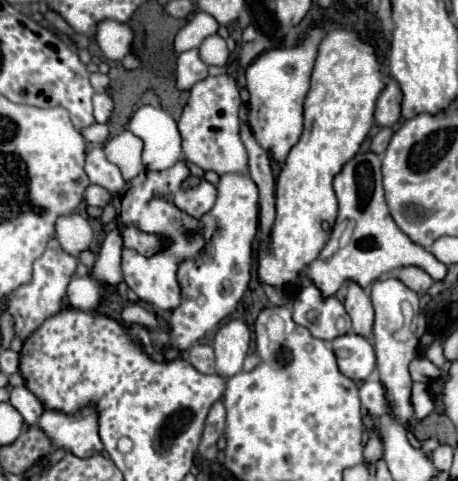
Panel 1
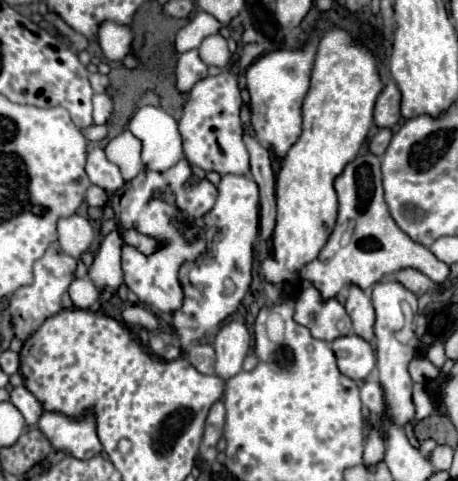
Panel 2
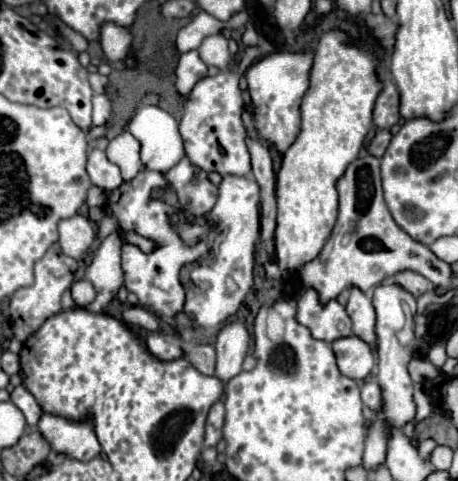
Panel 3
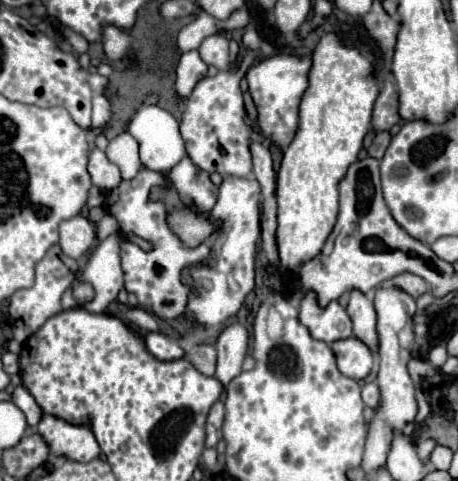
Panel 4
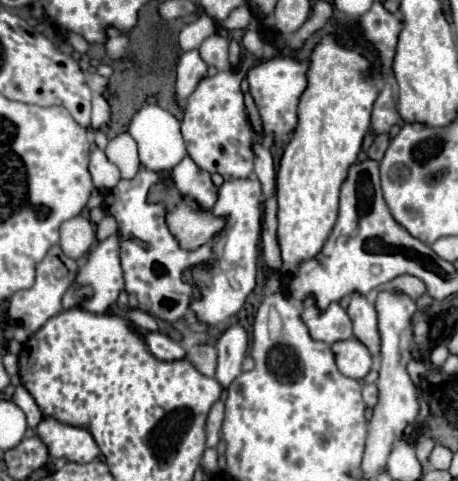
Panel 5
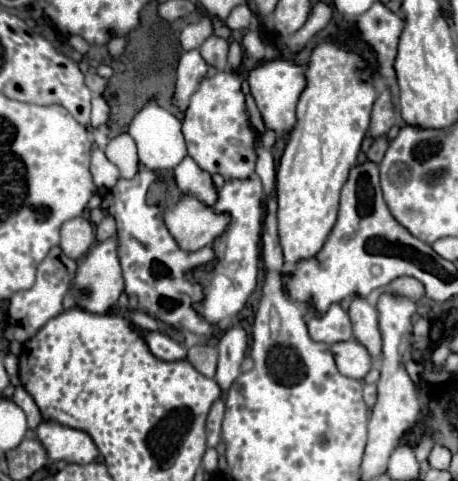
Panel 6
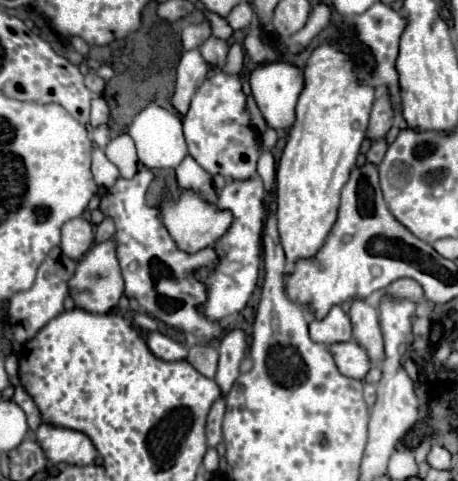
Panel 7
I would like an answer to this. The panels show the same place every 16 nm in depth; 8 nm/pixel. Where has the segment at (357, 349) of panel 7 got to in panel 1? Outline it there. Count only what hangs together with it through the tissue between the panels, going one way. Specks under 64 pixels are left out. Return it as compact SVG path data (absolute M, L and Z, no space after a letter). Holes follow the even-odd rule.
M350 332L350 334L338 336L332 346L338 358L338 368L346 378L362 382L374 374L376 356L370 340Z

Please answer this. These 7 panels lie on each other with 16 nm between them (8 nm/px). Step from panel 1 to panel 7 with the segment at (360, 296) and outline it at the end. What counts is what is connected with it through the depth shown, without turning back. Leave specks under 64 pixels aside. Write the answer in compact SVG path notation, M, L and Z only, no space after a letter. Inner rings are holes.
M352 300L350 320L354 328L354 340L366 348L372 364L378 364L384 358L384 342L378 324L378 310L372 308L366 300Z

